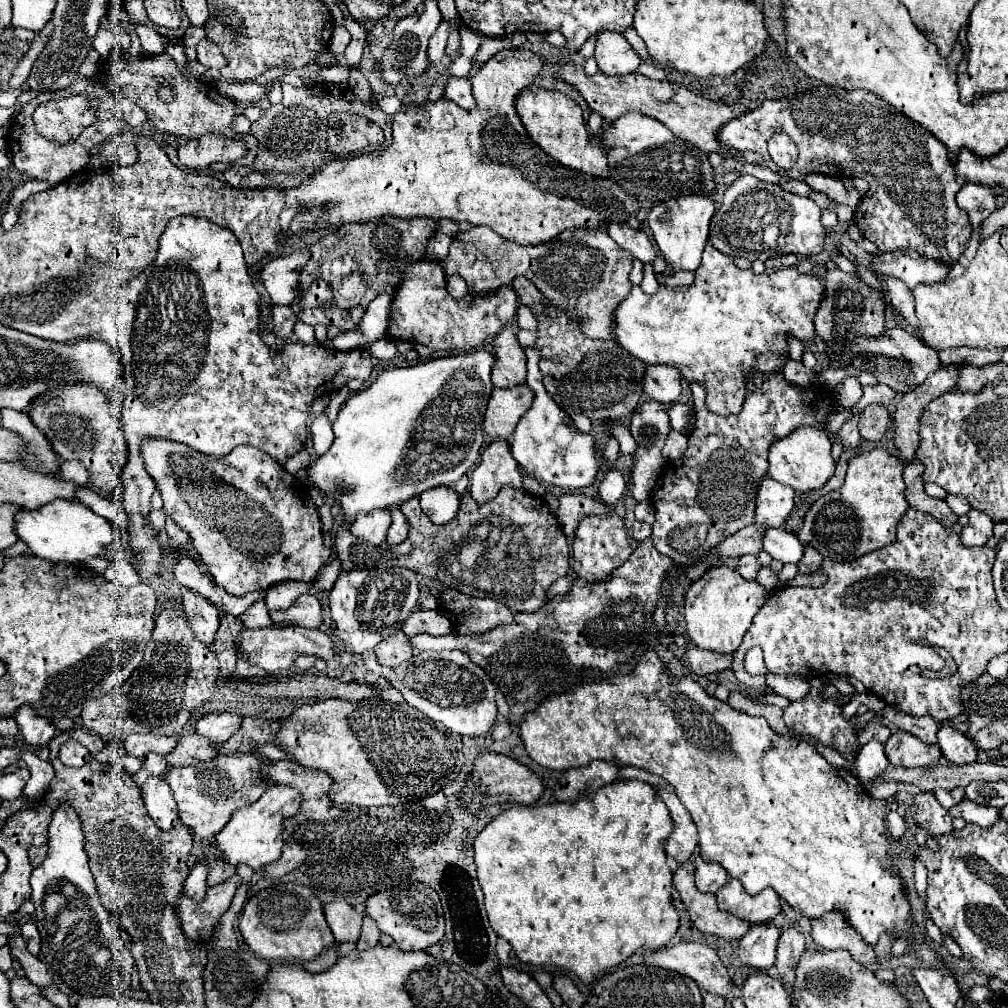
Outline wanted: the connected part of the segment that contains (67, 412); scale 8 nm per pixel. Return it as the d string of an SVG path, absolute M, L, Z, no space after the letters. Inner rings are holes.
M66 385L30 407L36 427L46 433L52 447L64 461L80 461L90 473L90 487L100 493L114 493L122 485L122 469L128 459L126 439L120 425L120 409L108 403L104 391L90 385Z

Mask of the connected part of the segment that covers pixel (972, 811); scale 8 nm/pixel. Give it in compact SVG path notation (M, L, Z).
M962 799L962 803L954 805L948 813L952 817L962 817L964 821L976 823L980 827L994 825L994 821L998 821L998 815L1000 815L998 809L994 809L994 807L982 807L978 803L970 803L968 799Z

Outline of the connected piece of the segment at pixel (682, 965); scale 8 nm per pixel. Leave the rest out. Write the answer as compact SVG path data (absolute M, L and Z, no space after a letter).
M678 943L674 947L644 951L642 955L644 965L654 965L686 975L694 979L700 989L722 997L728 993L728 985L732 983L716 951L702 943Z

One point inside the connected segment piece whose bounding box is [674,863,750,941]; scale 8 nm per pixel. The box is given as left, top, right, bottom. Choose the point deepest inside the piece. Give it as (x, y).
(702, 909)

